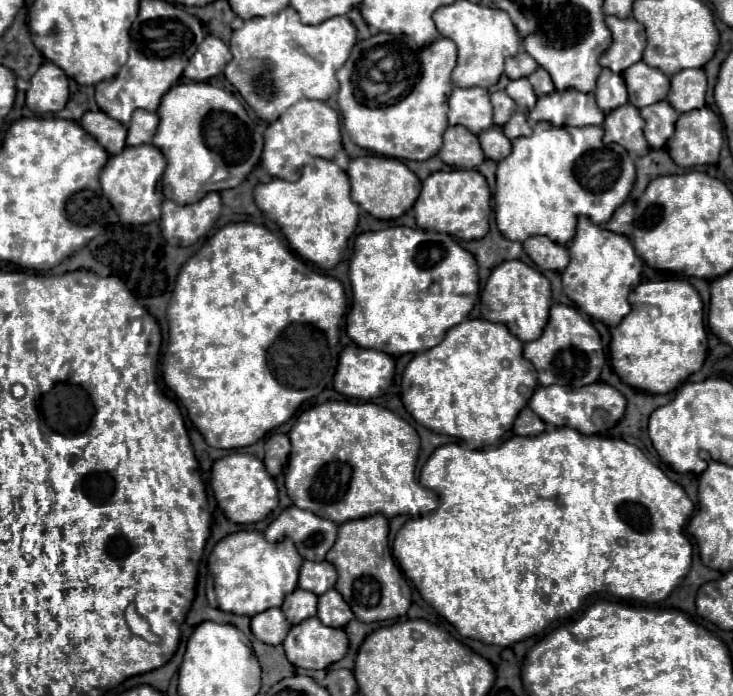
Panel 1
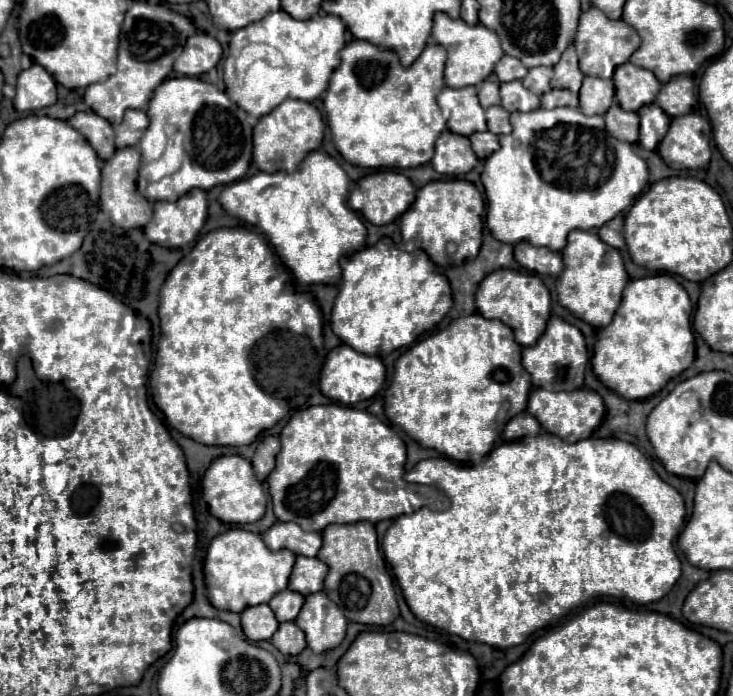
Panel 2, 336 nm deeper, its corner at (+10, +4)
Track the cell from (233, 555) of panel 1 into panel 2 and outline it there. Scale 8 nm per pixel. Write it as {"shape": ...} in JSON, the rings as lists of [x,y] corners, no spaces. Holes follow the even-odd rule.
{"shape":[[[230,528],[216,536],[206,552],[204,580],[208,588],[208,600],[218,610],[242,612],[248,606],[270,602],[274,594],[288,586],[296,554],[290,550],[270,552],[260,534],[246,532],[242,528]]]}

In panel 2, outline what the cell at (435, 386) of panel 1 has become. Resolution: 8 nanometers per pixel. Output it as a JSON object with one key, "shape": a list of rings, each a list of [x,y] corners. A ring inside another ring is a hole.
{"shape":[[[470,314],[470,316],[464,316],[464,318],[458,318],[458,320],[452,320],[450,326],[442,332],[436,332],[436,334],[430,334],[428,338],[416,342],[414,346],[410,346],[398,360],[396,360],[396,370],[394,370],[394,376],[392,376],[392,382],[390,386],[386,388],[384,392],[384,410],[386,410],[386,416],[392,424],[400,426],[410,438],[414,438],[420,446],[426,446],[426,448],[434,448],[442,454],[446,454],[448,458],[456,460],[456,462],[464,462],[464,464],[476,464],[480,462],[492,448],[494,448],[494,442],[500,438],[502,434],[502,428],[504,424],[514,416],[514,414],[520,414],[526,410],[526,400],[528,400],[528,392],[530,392],[530,374],[526,374],[522,362],[520,362],[520,352],[522,352],[522,346],[514,342],[514,334],[508,326],[502,326],[502,322],[494,322],[494,320],[488,320],[488,318],[482,318],[480,314]]]}

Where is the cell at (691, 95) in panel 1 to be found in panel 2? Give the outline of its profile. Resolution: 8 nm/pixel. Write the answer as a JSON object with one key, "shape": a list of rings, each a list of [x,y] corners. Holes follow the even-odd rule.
{"shape":[[[674,76],[670,82],[666,82],[656,98],[656,104],[670,116],[682,116],[694,110],[696,106],[696,94],[694,94],[694,82],[690,76]]]}

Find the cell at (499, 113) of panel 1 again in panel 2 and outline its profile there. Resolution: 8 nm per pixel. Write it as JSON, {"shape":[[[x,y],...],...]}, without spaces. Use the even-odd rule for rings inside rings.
{"shape":[[[482,82],[480,88],[478,88],[478,98],[480,98],[480,104],[482,108],[488,108],[488,106],[494,106],[494,104],[500,104],[500,94],[498,94],[498,84],[494,82]]]}

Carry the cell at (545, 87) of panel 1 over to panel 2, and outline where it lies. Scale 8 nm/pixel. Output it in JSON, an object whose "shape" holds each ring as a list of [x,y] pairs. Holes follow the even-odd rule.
{"shape":[[[536,66],[536,68],[530,68],[528,74],[524,76],[522,84],[532,90],[534,94],[544,94],[546,90],[550,90],[550,80],[552,80],[554,72],[550,66]]]}

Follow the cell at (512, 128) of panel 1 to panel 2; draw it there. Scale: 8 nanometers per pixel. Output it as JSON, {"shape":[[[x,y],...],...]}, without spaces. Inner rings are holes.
{"shape":[[[490,106],[486,108],[486,120],[488,120],[488,130],[492,134],[510,134],[512,126],[508,120],[508,112],[502,106]]]}

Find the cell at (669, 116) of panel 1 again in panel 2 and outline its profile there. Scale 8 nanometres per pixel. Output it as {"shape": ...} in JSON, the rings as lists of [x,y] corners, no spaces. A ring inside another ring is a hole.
{"shape":[[[656,104],[642,106],[638,110],[640,116],[640,146],[646,150],[656,150],[658,142],[666,136],[670,126],[670,116]]]}

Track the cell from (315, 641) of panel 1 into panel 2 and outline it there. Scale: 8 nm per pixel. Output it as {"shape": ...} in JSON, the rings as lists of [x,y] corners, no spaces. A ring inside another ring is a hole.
{"shape":[[[282,622],[270,641],[282,654],[290,656],[300,654],[306,648],[306,634],[296,626],[296,622]]]}

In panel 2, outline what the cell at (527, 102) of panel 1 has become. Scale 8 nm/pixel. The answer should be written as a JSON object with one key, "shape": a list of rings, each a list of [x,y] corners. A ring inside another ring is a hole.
{"shape":[[[520,80],[500,84],[500,96],[502,96],[502,108],[508,112],[516,110],[530,112],[540,106],[540,98],[534,92],[526,90]]]}

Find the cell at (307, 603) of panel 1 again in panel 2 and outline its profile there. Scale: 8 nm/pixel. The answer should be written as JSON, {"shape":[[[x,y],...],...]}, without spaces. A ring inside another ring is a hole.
{"shape":[[[282,590],[268,602],[268,606],[274,610],[278,622],[296,620],[298,612],[304,606],[304,596],[302,594],[294,594],[294,590]]]}

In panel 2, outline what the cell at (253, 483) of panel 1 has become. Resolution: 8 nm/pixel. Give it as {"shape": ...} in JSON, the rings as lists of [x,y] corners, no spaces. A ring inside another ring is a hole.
{"shape":[[[220,456],[216,458],[202,478],[204,500],[208,502],[210,514],[228,524],[250,524],[264,516],[266,512],[266,494],[262,484],[256,480],[252,464],[238,456]]]}

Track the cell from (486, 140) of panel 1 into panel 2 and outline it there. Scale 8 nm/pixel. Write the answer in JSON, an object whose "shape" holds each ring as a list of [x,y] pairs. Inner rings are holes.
{"shape":[[[474,132],[470,136],[470,142],[472,142],[472,150],[476,152],[476,156],[480,160],[488,158],[492,152],[496,152],[500,146],[498,146],[498,136],[492,134],[492,132]]]}

